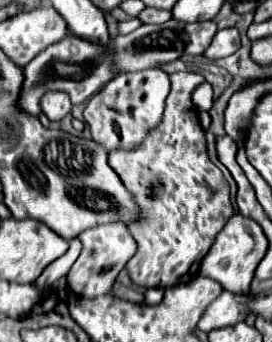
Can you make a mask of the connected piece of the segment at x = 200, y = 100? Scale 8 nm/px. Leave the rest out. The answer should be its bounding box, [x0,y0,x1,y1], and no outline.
[192,82,214,111]

